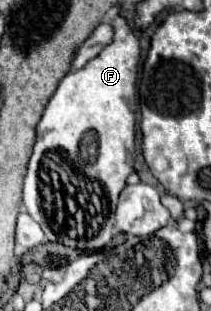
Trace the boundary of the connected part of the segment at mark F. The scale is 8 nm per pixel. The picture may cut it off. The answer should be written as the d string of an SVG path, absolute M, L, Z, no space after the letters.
M115 16L115 20L111 22L113 30L115 30L115 38L113 42L97 56L93 58L85 68L81 70L71 70L59 84L59 88L55 90L53 98L49 100L43 118L37 126L37 142L33 146L31 160L29 160L29 170L25 176L25 186L23 186L23 204L27 208L27 212L31 214L33 220L39 222L39 226L43 228L45 236L49 242L59 242L65 244L69 248L75 250L101 250L103 246L107 246L113 238L113 226L115 226L115 210L117 207L117 196L119 192L125 188L127 176L133 172L133 164L135 164L135 108L137 108L137 89L136 82L140 65L140 44L137 42L135 32L131 30L131 26L127 26L127 20L123 16Z

